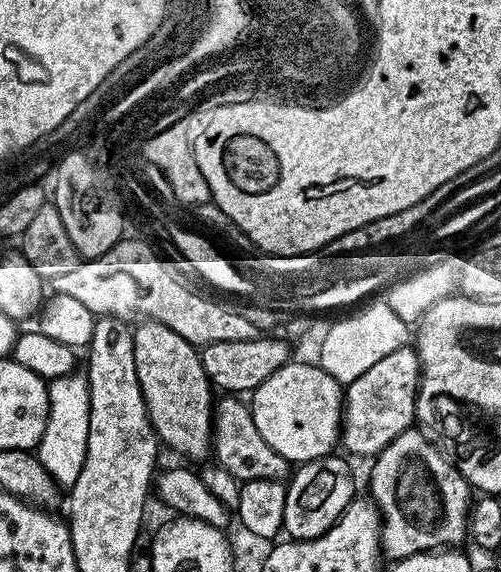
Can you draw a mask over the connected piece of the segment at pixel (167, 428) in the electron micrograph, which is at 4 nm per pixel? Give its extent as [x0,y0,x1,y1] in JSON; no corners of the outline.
[133,319,216,458]

